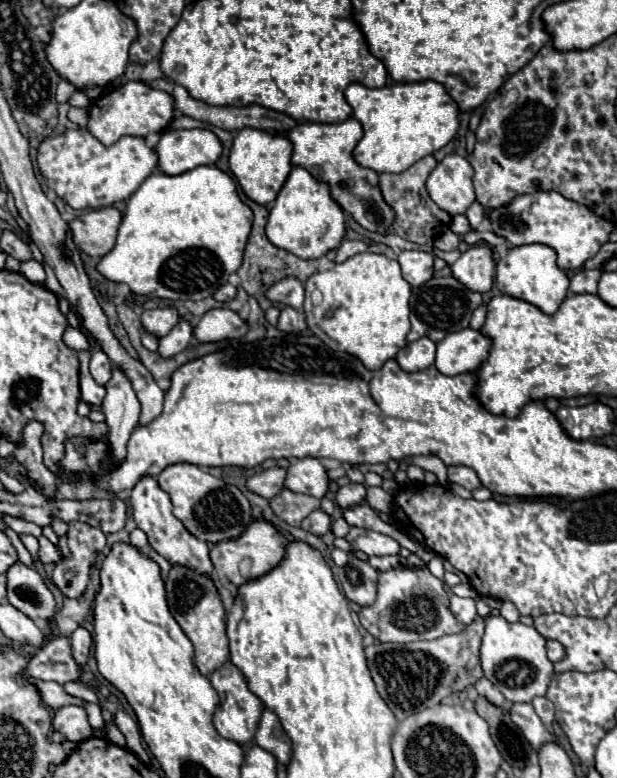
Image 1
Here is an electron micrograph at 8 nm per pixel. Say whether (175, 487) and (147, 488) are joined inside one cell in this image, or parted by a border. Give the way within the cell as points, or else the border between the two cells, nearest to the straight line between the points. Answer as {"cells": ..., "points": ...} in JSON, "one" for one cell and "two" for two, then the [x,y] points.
{"cells":"two","points":[[156,477],[159,488],[170,496],[173,514],[197,540],[202,540],[210,546]]}

